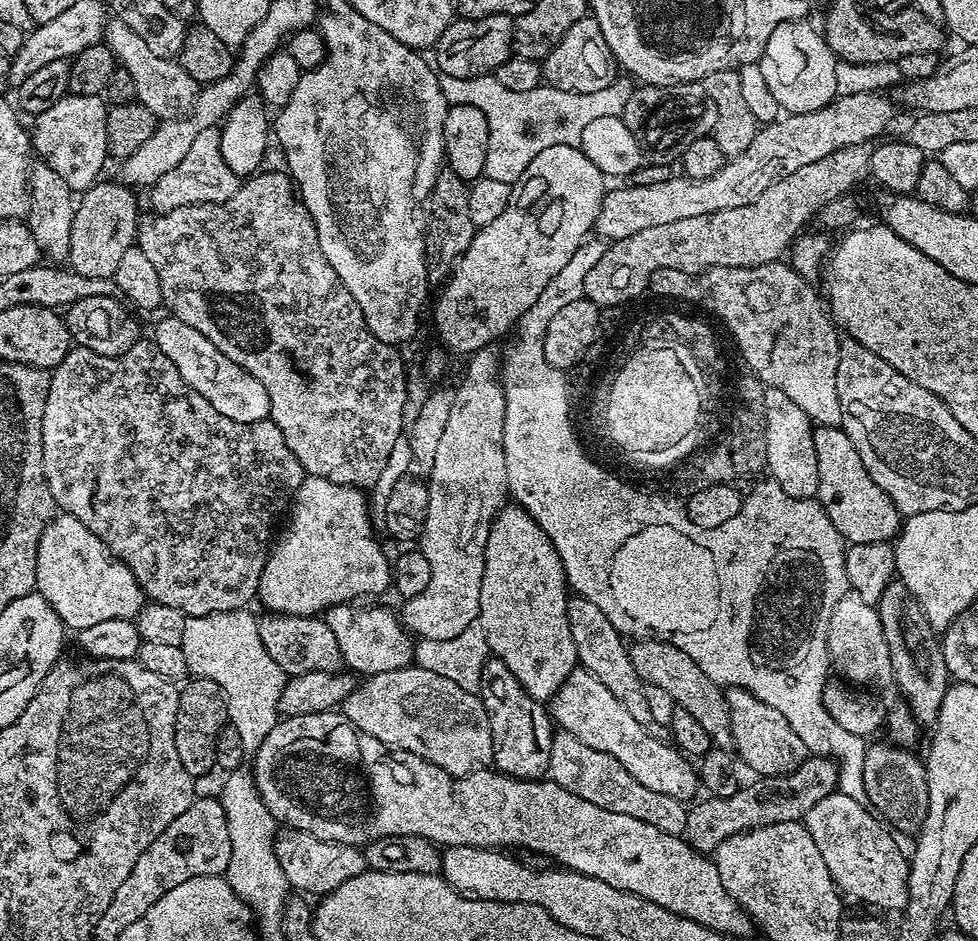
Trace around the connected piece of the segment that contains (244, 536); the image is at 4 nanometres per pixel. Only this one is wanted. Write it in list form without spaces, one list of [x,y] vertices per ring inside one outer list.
[[[137,342],[121,356],[94,354],[79,346],[69,348],[66,358],[57,368],[51,369],[50,390],[46,394],[46,414],[42,414],[42,466],[44,477],[50,486],[57,509],[61,513],[78,518],[86,530],[93,532],[108,547],[115,559],[120,560],[134,574],[141,590],[149,601],[174,606],[174,610],[184,613],[185,617],[205,616],[215,612],[233,612],[239,608],[247,609],[251,600],[257,599],[260,590],[262,570],[268,561],[270,545],[274,540],[272,527],[276,519],[289,511],[292,497],[304,481],[304,467],[294,458],[294,450],[286,446],[282,430],[271,418],[253,424],[234,422],[226,414],[218,414],[198,390],[191,388],[178,374],[174,362],[162,354],[155,342]]]

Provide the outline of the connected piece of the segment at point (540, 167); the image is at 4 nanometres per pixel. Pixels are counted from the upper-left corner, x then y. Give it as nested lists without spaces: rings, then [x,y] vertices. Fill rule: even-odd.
[[[575,144],[550,146],[550,150],[542,150],[542,154],[526,166],[513,187],[512,200],[506,210],[502,210],[494,222],[476,229],[470,246],[451,269],[442,288],[444,293],[436,300],[436,332],[440,335],[439,343],[449,353],[471,354],[480,348],[495,345],[499,336],[506,335],[508,331],[511,333],[517,327],[522,314],[534,305],[558,270],[589,239],[596,226],[598,210],[602,210],[606,191],[604,183],[604,173]]]

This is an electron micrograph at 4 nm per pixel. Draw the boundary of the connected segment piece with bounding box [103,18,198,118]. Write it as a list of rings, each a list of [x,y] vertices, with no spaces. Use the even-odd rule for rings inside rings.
[[[115,18],[109,19],[104,28],[103,43],[108,45],[116,56],[116,63],[121,69],[128,71],[132,79],[132,88],[136,91],[135,99],[152,111],[156,118],[180,118],[191,113],[198,95],[198,85],[190,74],[175,59],[159,56],[146,46],[145,40],[134,34],[126,22]]]

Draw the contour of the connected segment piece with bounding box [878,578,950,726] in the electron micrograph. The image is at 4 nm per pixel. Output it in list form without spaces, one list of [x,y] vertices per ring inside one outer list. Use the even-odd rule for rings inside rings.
[[[894,578],[882,590],[878,605],[882,618],[882,634],[886,634],[886,647],[890,650],[890,666],[895,687],[900,687],[903,703],[908,705],[917,725],[935,725],[938,710],[950,687],[950,677],[944,661],[944,649],[937,633],[930,626],[926,614],[899,578]]]

